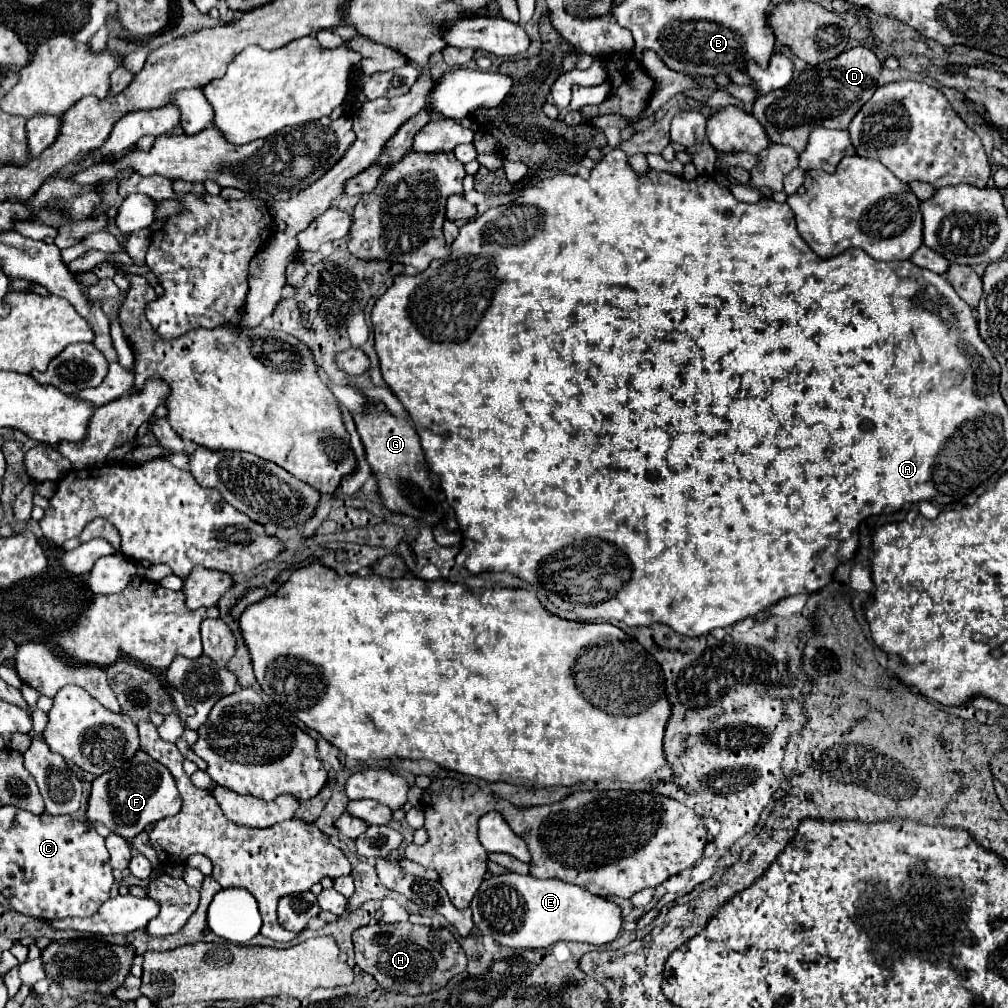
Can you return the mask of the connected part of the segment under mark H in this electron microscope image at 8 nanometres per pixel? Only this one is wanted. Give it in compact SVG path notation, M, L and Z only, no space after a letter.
M413 923L367 925L353 933L355 963L393 993L423 995L443 987L453 975L465 971L467 957L449 929L433 929Z

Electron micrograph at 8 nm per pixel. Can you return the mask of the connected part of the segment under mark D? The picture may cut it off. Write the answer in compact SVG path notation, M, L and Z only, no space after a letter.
M853 47L831 61L823 61L823 65L809 67L809 71L807 67L801 69L797 63L789 85L801 85L801 93L793 93L783 87L759 95L755 99L751 115L755 115L755 119L765 127L765 133L771 143L789 145L797 153L801 153L807 145L811 125L821 125L827 129L847 129L851 117L855 117L861 105L867 103L875 93L881 69L883 63L869 47Z

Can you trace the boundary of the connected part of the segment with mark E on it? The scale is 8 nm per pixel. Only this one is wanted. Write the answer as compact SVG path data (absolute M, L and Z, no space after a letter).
M505 873L489 877L477 889L471 901L475 927L483 935L491 935L505 947L541 949L557 941L581 941L603 945L617 939L621 929L621 909L599 895L587 893L559 879L535 879L533 875Z

